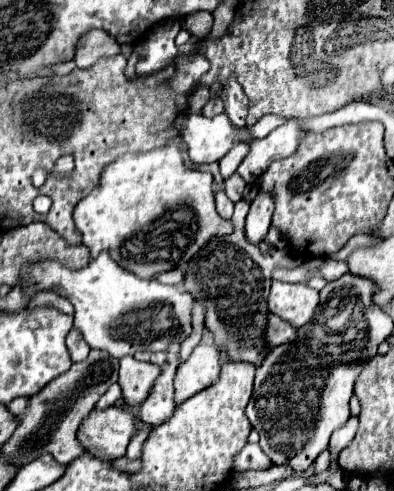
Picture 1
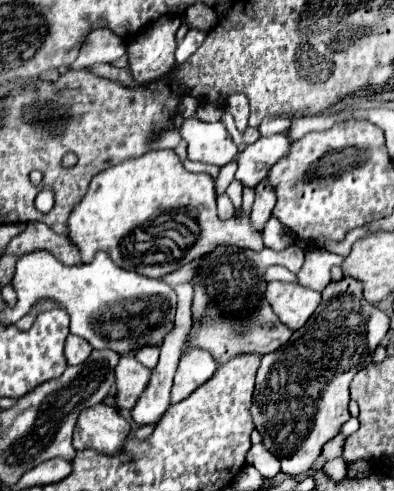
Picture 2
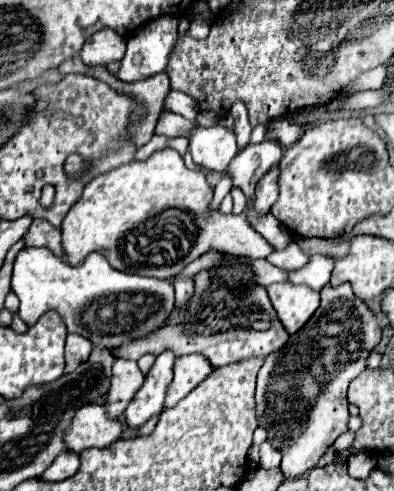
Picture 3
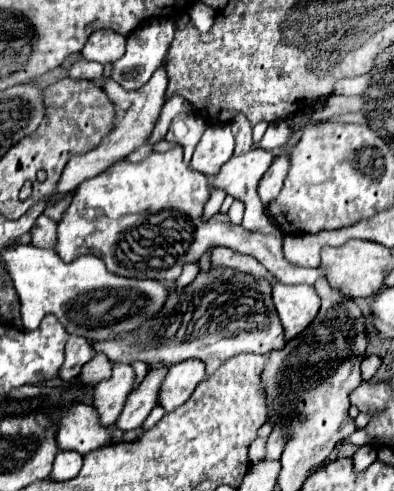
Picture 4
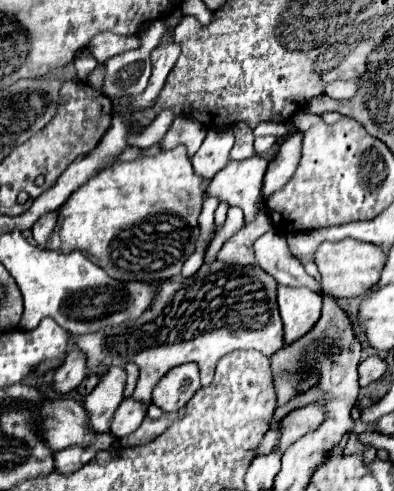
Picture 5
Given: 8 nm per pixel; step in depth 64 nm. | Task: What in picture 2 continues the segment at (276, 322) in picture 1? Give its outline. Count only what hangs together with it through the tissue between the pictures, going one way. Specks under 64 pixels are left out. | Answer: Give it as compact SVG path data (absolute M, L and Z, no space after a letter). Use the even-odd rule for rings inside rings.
M260 300L260 304L256 304L256 312L252 312L250 318L240 320L240 322L234 322L234 318L228 316L222 308L216 308L216 304L208 302L208 306L204 308L204 314L200 318L200 326L194 328L194 324L196 322L192 320L192 328L184 342L184 352L190 352L194 348L208 350L218 364L224 364L242 354L262 354L262 356L270 354L276 348L284 346L292 336L290 328L286 328L278 320L278 316L272 312L272 308L266 300Z

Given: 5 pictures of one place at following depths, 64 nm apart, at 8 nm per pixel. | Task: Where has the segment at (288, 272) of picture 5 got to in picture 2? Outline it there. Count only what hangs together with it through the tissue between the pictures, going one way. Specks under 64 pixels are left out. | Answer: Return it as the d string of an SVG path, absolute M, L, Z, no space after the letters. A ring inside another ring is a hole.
M150 150L138 158L116 164L92 178L86 196L76 204L68 218L68 238L80 250L82 264L90 262L94 252L104 250L112 262L124 270L138 272L148 278L162 278L180 266L212 252L218 246L248 248L254 252L264 250L262 236L250 224L250 210L254 190L244 188L244 216L220 220L216 214L214 179L208 174L188 172L174 150ZM326 250L310 252L310 256L306 256L306 262L304 262L302 270L296 274L298 284L310 286L312 290L320 292L330 282L332 266L340 266L342 260L344 260L342 256L330 254Z

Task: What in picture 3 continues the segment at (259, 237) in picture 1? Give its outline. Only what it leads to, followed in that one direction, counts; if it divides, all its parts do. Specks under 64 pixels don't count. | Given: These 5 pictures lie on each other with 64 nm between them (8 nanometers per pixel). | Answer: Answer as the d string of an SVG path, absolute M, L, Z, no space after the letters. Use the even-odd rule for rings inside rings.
M274 164L270 168L270 172L266 172L260 178L260 182L256 184L256 200L254 200L254 204L256 204L256 212L260 212L260 214L270 212L272 204L278 200L278 184L276 184L278 172L280 172L278 164Z

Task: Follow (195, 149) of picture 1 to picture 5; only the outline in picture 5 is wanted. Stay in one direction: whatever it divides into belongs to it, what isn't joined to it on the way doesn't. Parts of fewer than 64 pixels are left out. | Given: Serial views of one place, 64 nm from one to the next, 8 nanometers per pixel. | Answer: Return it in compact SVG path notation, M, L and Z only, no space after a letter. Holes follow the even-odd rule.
M230 128L208 130L200 150L192 156L192 166L196 174L200 174L206 180L212 180L212 176L216 176L216 172L220 172L220 168L224 168L230 162L228 156L232 144L234 144L234 134Z

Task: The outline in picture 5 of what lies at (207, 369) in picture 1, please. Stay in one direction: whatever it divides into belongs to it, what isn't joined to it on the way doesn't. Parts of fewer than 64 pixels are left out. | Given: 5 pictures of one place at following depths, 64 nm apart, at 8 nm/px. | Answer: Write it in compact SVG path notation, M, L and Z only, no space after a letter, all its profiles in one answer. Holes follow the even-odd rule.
M196 364L176 366L166 372L154 386L152 404L164 412L176 412L188 404L188 400L200 390L200 376Z

